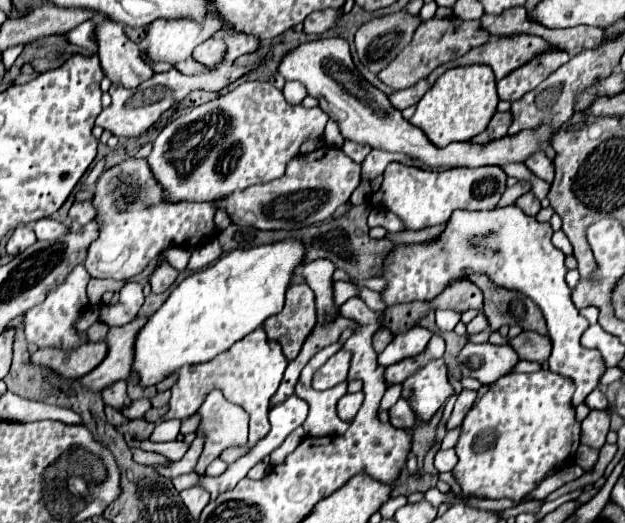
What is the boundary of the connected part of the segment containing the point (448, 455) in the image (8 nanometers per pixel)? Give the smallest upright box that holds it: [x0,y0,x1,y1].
[436,450,458,472]

